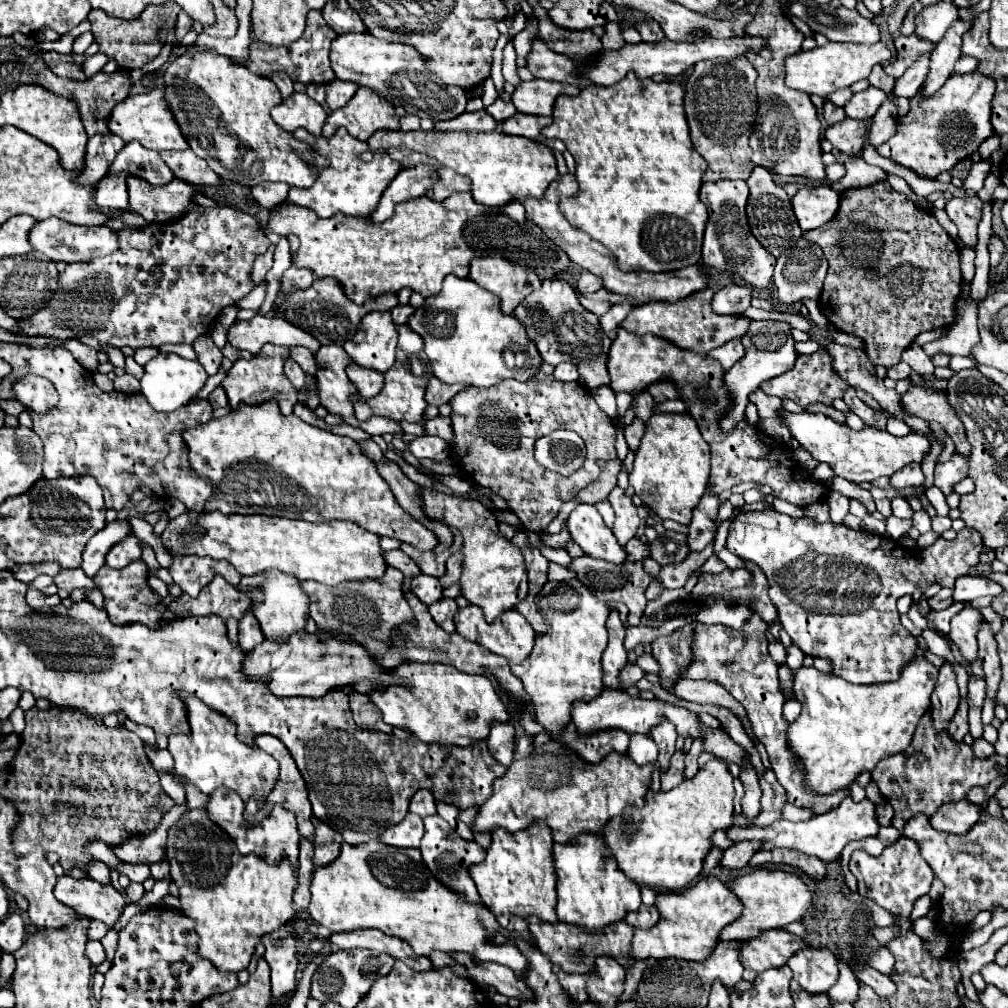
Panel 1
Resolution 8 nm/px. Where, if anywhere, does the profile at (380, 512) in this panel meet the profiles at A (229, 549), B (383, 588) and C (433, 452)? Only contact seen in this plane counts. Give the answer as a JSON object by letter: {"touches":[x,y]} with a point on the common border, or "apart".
{"A":{"touches":[296,518]},"B":"apart","C":"apart"}

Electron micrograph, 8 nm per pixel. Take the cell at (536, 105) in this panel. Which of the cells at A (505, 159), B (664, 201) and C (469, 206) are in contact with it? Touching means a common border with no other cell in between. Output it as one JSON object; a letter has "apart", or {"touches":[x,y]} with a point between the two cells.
{"A":"apart","B":{"touches":[559,95]},"C":"apart"}

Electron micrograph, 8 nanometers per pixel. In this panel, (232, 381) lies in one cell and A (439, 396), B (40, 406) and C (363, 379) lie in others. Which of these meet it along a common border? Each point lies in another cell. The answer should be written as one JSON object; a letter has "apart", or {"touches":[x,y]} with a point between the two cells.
{"A":"apart","B":"apart","C":"apart"}

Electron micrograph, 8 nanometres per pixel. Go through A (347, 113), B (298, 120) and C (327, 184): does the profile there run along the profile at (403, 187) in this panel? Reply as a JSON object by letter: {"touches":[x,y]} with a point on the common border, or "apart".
{"A":"apart","B":"apart","C":{"touches":[383,191]}}

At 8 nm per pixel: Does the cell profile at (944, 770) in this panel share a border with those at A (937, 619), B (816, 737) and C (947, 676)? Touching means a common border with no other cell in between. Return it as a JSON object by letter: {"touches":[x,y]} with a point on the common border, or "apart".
{"A":"apart","B":{"touches":[908,744]},"C":{"touches":[933,723]}}

